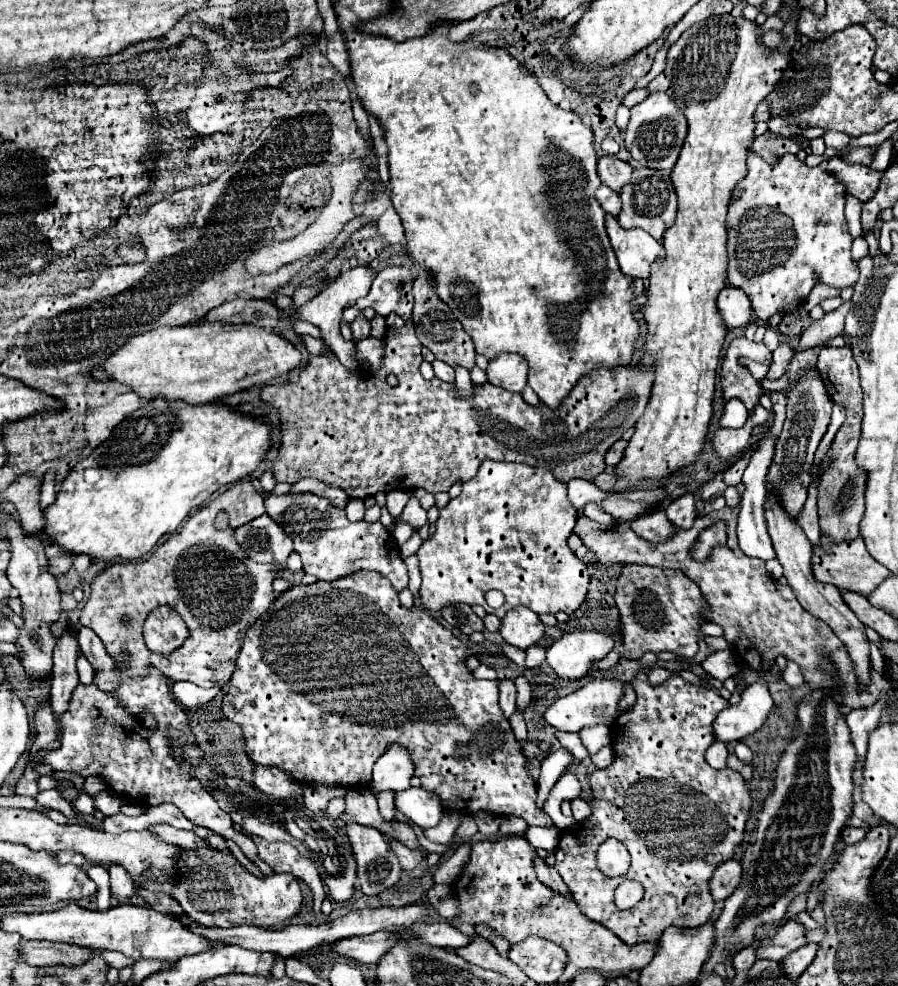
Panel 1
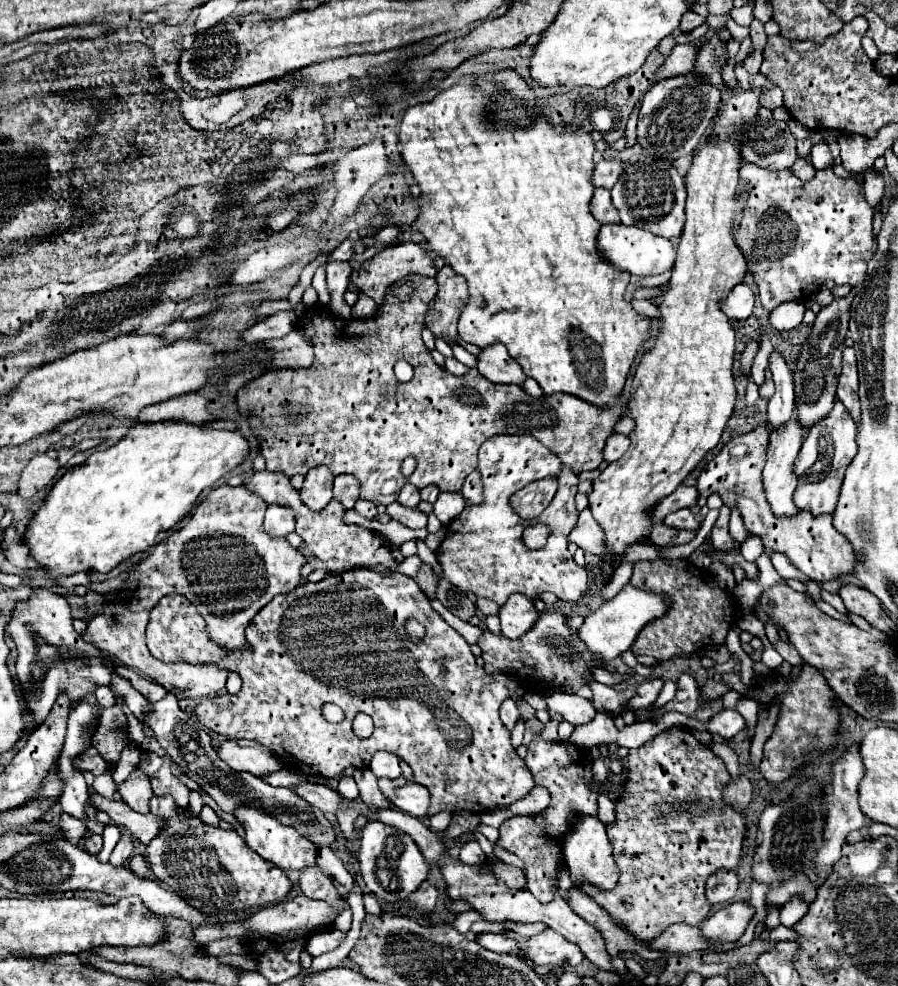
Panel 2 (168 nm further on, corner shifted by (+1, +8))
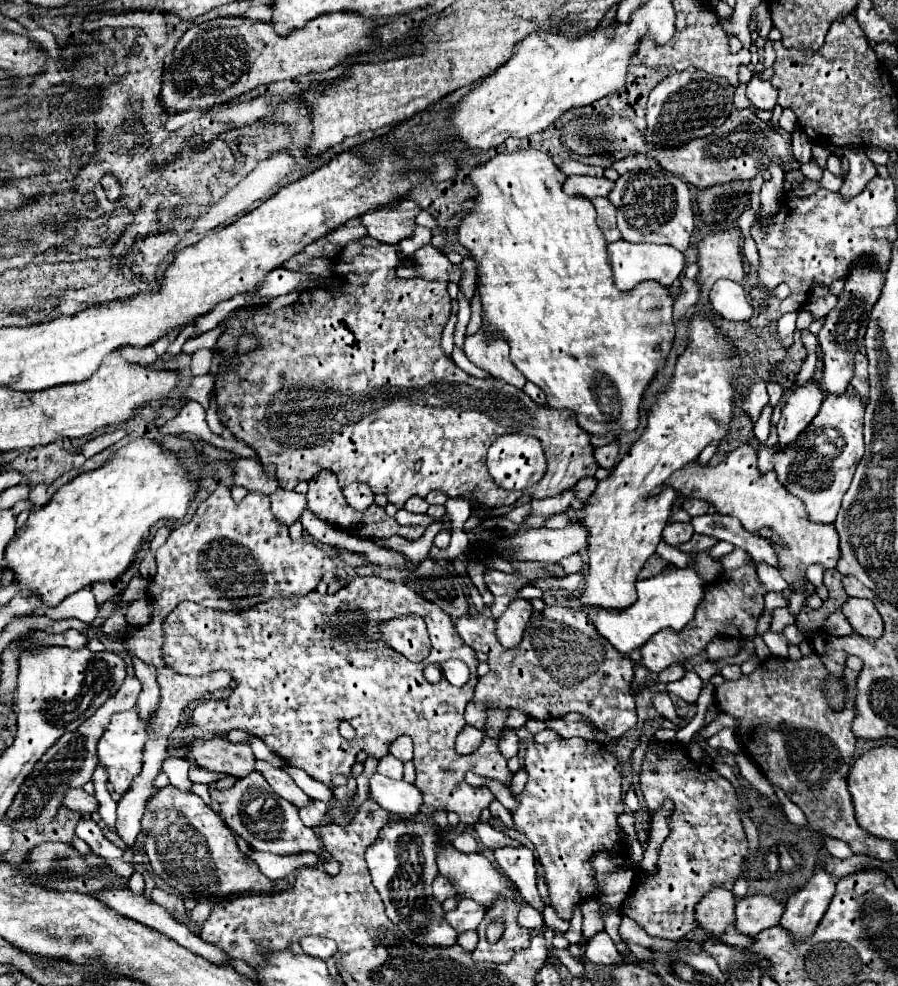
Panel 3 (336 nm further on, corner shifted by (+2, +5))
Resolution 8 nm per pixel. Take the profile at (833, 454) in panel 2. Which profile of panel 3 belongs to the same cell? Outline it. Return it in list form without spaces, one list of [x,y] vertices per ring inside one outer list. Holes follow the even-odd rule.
[[[849,384],[843,394],[839,394],[839,396],[829,394],[825,398],[817,418],[811,420],[811,424],[801,432],[801,436],[797,436],[795,442],[791,442],[785,448],[781,448],[779,444],[765,446],[757,452],[761,474],[775,472],[777,480],[805,504],[807,516],[813,522],[831,524],[837,518],[841,500],[843,500],[845,492],[849,490],[857,462],[861,462],[861,458],[865,454],[863,414],[865,414],[865,402]],[[839,438],[845,440],[843,446],[839,446]],[[811,460],[815,460],[817,464],[825,464],[829,470],[811,472]]]

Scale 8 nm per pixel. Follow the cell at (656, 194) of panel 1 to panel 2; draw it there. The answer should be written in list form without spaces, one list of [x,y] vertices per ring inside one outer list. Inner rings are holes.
[[[646,157],[642,161],[626,165],[624,175],[618,179],[618,183],[612,189],[612,201],[624,225],[638,225],[666,239],[678,237],[682,233],[684,203],[686,203],[684,179],[682,175],[678,175],[674,165],[666,163],[664,159]]]

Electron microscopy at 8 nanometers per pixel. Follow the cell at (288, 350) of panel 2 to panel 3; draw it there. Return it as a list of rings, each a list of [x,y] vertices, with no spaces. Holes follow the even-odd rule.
[[[215,396],[211,397],[210,406],[206,410],[206,420],[210,430],[213,430],[217,436],[221,436],[221,432],[223,432],[223,424],[219,422]]]

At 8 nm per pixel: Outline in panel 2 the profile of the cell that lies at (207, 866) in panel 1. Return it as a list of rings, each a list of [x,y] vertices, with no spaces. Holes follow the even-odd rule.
[[[154,795],[150,799],[150,811],[160,815],[166,823],[158,837],[154,837],[146,847],[146,859],[150,861],[152,873],[186,903],[208,917],[230,921],[236,913],[288,899],[292,881],[286,873],[280,867],[274,867],[274,863],[266,863],[266,859],[262,859],[256,851],[250,851],[236,831],[208,827],[188,813],[176,815],[174,809],[176,803],[172,797]]]

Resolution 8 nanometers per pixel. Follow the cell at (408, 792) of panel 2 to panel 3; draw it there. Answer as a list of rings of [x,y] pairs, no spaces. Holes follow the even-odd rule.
[[[377,772],[369,778],[369,794],[383,810],[393,814],[413,816],[423,804],[421,792],[413,784],[405,780],[391,780]]]

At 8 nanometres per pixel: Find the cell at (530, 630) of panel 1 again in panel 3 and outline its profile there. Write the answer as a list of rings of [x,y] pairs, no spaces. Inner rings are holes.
[[[515,598],[507,610],[497,618],[497,640],[501,642],[503,648],[515,648],[525,632],[525,626],[531,618],[533,606],[531,602],[523,600],[523,598]]]

